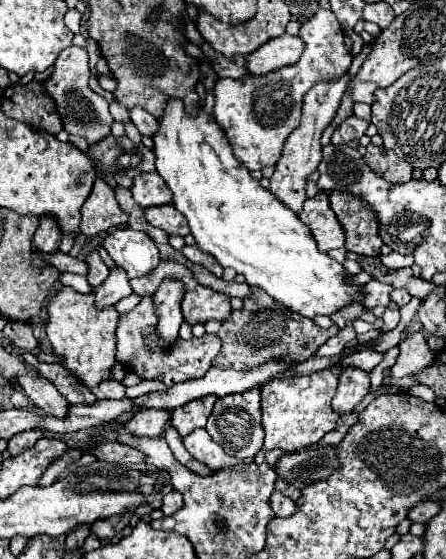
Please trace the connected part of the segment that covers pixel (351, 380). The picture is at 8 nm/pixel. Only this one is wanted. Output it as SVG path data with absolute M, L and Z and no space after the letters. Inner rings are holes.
M348 366L342 370L340 374L340 384L338 384L338 392L332 400L332 408L338 414L350 414L354 410L354 406L368 394L370 390L370 376L368 372L356 368L356 366Z

